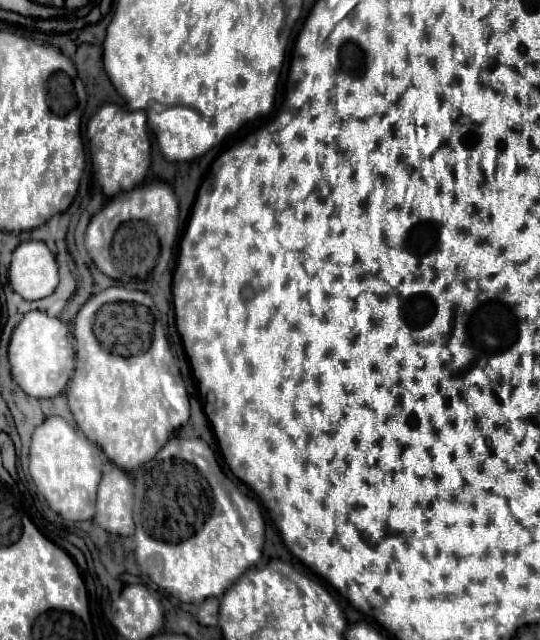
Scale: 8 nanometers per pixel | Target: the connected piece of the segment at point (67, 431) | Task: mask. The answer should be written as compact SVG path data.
M48 417L36 427L30 445L30 475L50 509L70 521L86 521L94 517L96 489L100 483L100 449L86 435L68 425L62 417Z

